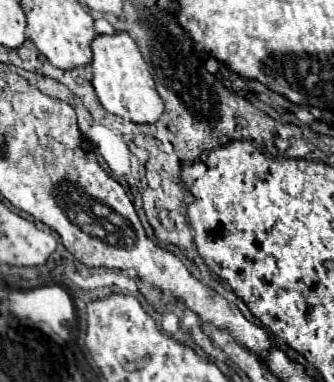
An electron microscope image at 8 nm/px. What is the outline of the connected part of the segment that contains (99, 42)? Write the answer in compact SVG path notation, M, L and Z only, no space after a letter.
M117 32L113 36L97 36L91 44L93 48L93 88L99 102L109 114L121 116L135 124L153 124L163 114L163 100L155 90L153 76L145 58L141 56L137 44L127 32Z

